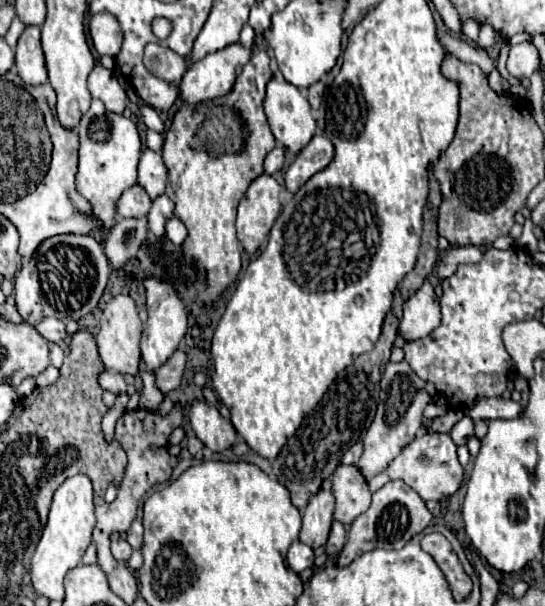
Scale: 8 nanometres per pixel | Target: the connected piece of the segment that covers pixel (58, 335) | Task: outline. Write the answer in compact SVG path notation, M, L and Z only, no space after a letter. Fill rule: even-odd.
M44 317L44 321L40 321L38 325L34 325L34 329L36 329L46 341L52 341L52 343L60 343L60 341L66 337L64 323L62 323L60 319L54 319L54 317Z

